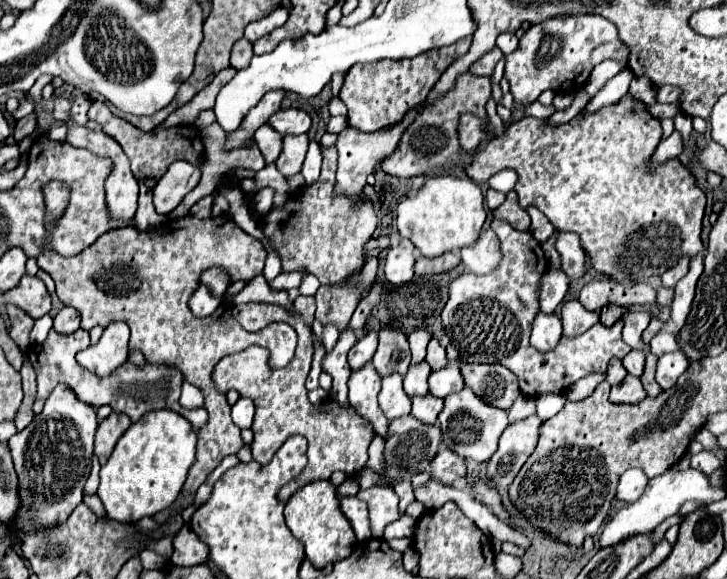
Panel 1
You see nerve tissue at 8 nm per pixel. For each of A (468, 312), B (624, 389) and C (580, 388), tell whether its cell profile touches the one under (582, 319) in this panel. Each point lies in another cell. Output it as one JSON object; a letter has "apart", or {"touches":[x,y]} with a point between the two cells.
{"A":{"touches":[582,332]},"B":"apart","C":"apart"}

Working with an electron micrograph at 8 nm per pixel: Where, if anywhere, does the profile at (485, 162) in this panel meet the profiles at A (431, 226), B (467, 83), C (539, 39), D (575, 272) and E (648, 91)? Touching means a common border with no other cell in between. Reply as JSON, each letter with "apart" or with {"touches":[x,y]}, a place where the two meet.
{"A":{"touches":[472,180]},"B":{"touches":[470,162]},"C":{"touches":[515,122]},"D":{"touches":[579,240]},"E":{"touches":[636,99]}}

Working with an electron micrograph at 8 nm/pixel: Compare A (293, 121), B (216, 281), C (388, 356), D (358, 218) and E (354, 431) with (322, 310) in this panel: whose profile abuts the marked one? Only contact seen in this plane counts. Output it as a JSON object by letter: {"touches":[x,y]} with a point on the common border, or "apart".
{"A":"apart","B":"apart","C":"apart","D":{"touches":[334,285]},"E":{"touches":[315,307]}}

